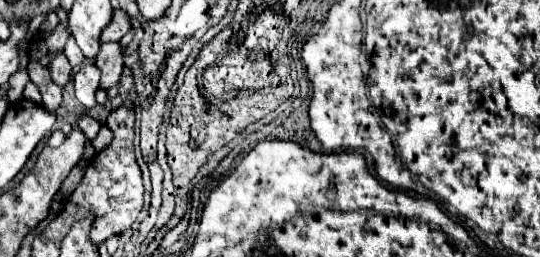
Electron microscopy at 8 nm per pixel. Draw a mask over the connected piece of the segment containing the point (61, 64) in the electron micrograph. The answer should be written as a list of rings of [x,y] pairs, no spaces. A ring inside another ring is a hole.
[[[60,53],[52,63],[50,63],[50,73],[52,73],[52,79],[56,85],[60,87],[66,87],[70,83],[70,77],[72,77],[72,67],[68,63],[68,59]]]

